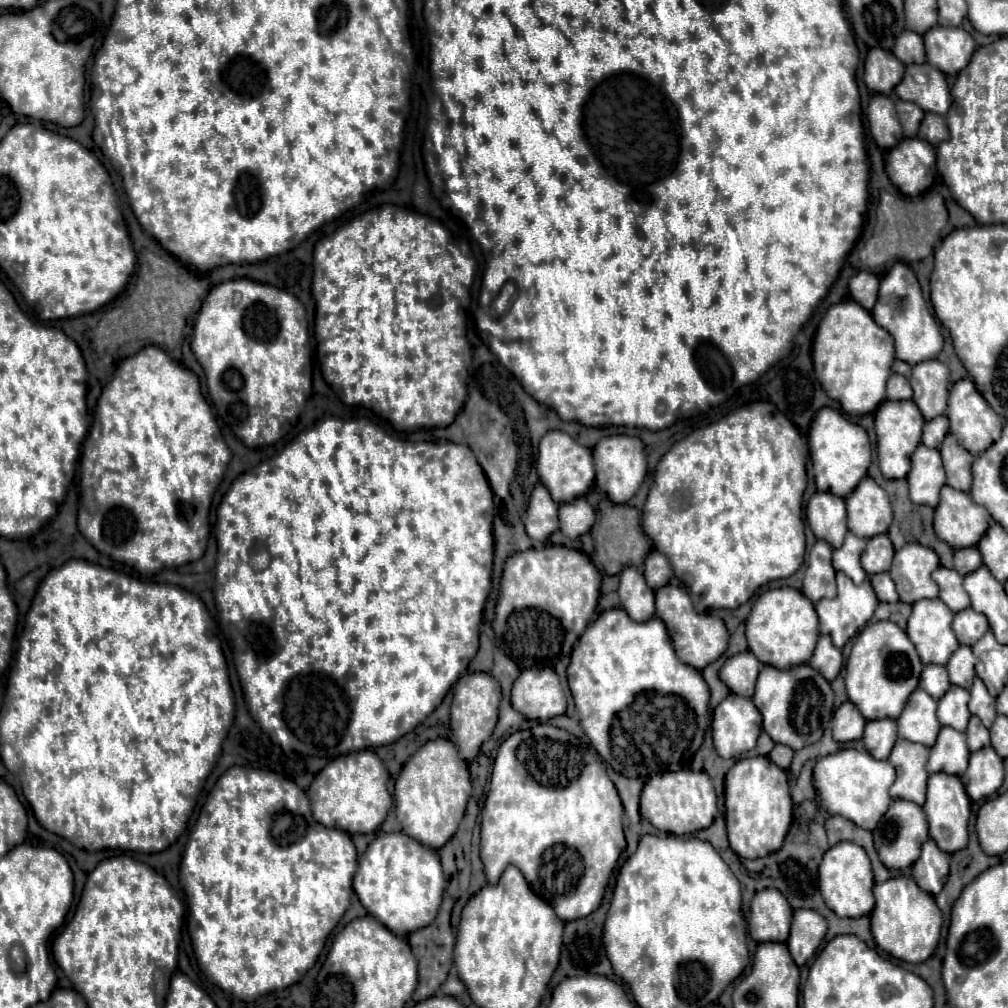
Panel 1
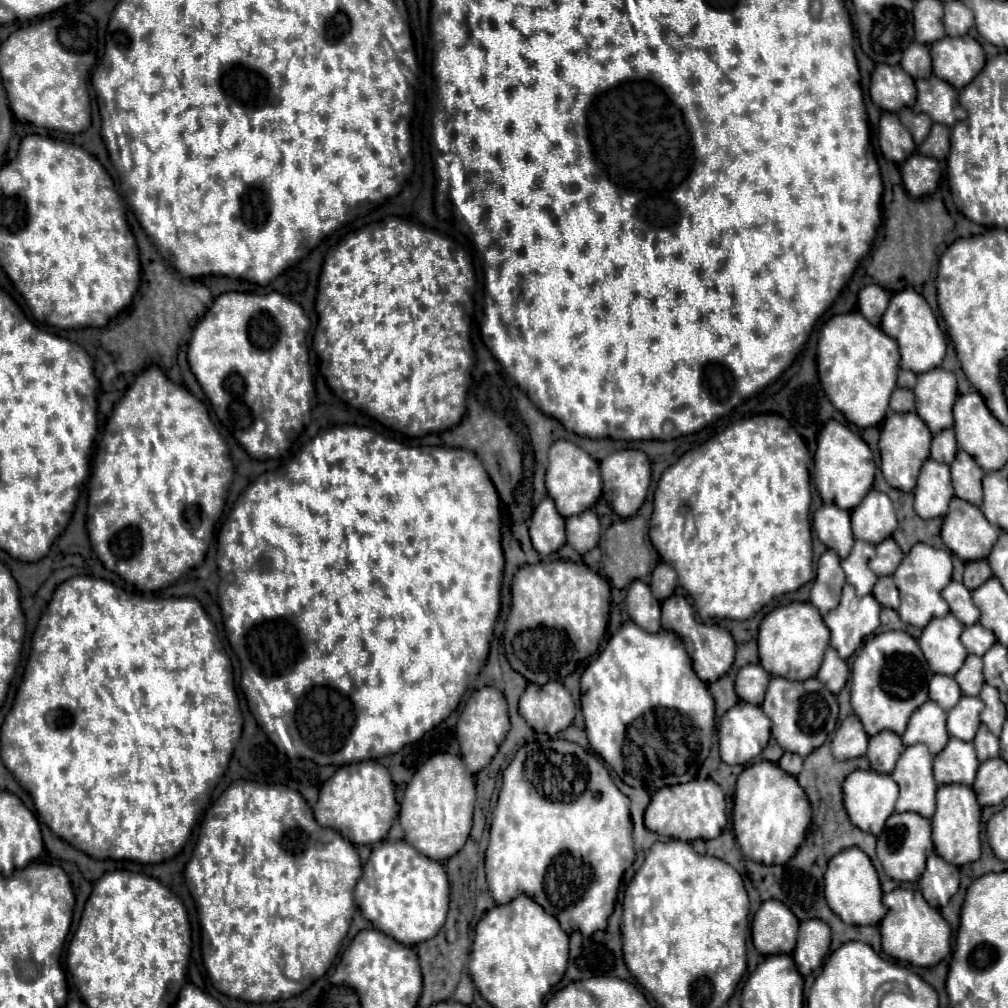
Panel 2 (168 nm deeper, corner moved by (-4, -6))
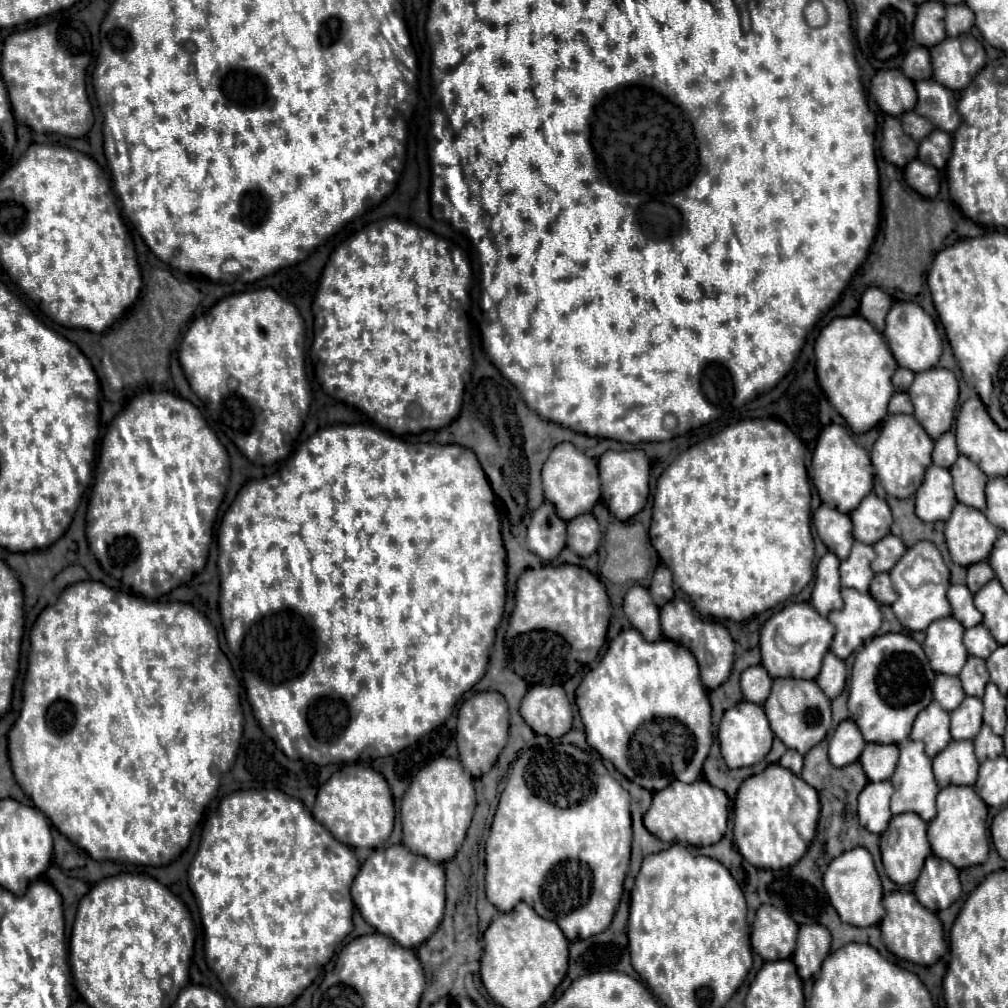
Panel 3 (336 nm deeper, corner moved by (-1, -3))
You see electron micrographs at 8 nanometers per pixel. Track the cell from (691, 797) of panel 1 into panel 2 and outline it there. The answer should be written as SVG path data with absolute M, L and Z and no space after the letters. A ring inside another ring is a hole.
M692 780L688 784L676 784L672 788L660 788L652 796L652 802L646 808L646 828L656 834L664 834L668 838L678 838L684 842L690 840L712 840L722 834L726 828L726 800L722 788L712 780Z

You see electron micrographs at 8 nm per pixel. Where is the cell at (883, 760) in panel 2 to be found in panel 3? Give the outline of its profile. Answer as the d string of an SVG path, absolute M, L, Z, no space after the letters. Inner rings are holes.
M867 743L859 761L869 777L869 781L885 781L893 775L893 769L897 765L897 745L877 745Z

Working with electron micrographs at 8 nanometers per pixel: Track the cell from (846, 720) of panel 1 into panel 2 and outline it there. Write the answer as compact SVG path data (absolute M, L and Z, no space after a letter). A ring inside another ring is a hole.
M850 714L836 730L832 740L832 754L836 760L848 760L864 756L868 748L868 734L864 732L858 716Z

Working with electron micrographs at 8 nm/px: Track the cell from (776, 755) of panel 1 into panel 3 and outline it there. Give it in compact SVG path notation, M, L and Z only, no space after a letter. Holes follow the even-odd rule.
M787 749L787 753L779 759L779 765L785 767L785 769L791 769L793 773L801 773L801 767L803 767L803 755L799 755L797 751L793 749Z

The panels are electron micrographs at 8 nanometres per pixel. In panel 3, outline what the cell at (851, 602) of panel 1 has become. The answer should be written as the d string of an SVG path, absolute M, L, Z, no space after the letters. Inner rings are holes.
M841 589L843 609L829 613L829 621L835 625L835 637L831 651L839 659L847 659L865 639L873 637L881 627L881 609L869 593L857 593L855 589Z

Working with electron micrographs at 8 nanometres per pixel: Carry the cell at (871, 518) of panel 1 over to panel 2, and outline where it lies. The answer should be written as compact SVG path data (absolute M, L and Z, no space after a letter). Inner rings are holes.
M878 490L868 492L864 504L852 510L852 532L854 538L878 544L896 530L896 510L892 500Z

